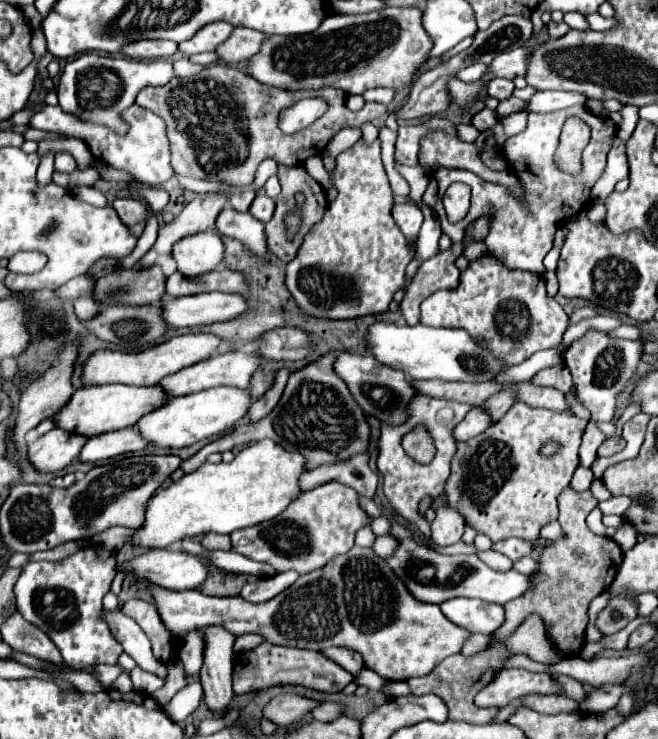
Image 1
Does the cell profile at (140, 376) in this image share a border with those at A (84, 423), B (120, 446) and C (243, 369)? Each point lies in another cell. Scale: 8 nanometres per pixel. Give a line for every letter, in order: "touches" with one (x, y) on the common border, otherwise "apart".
A: touches (122, 383)
B: apart
C: touches (183, 368)

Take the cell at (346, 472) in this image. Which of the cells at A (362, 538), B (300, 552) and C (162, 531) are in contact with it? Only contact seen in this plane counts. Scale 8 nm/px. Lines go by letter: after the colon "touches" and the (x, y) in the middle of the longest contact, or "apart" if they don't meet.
A: apart
B: touches (335, 481)
C: touches (299, 481)

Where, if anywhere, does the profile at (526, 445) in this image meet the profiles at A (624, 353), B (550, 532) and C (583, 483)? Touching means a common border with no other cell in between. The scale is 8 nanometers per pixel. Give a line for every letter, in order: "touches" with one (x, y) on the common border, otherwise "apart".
A: touches (580, 444)
B: touches (542, 527)
C: touches (572, 475)

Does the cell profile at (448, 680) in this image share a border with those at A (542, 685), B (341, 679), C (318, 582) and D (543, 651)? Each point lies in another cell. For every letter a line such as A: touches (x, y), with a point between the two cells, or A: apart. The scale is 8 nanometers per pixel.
A: touches (481, 689)
B: apart
C: touches (434, 667)
D: touches (504, 649)

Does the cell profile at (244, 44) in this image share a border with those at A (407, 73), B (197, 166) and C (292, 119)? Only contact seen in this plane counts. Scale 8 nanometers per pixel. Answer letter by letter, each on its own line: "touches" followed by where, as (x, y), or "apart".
A: touches (259, 50)
B: touches (228, 63)
C: apart

